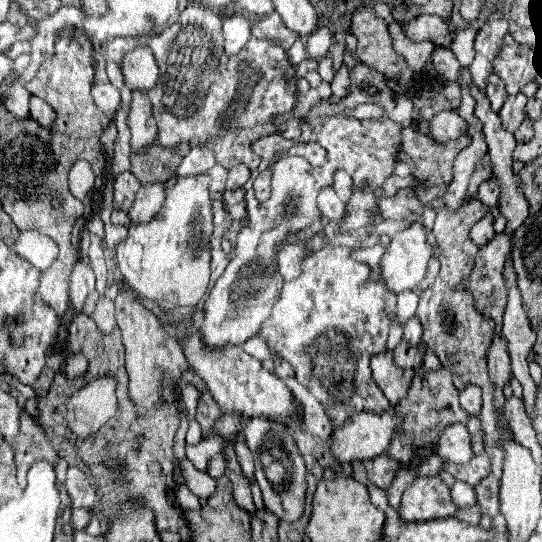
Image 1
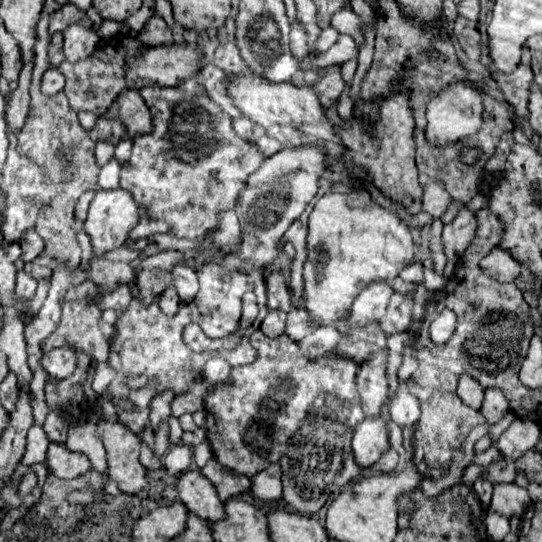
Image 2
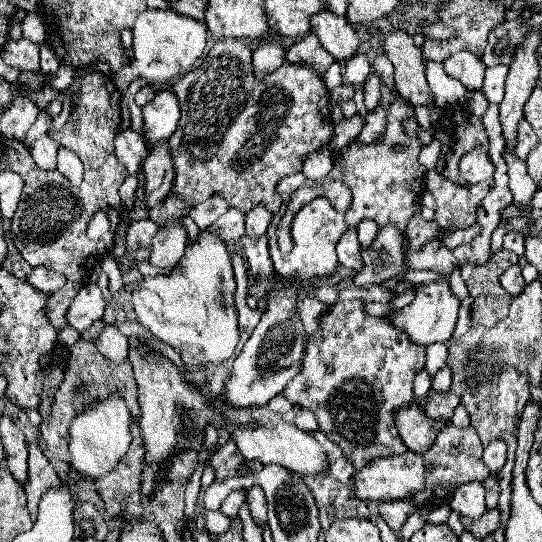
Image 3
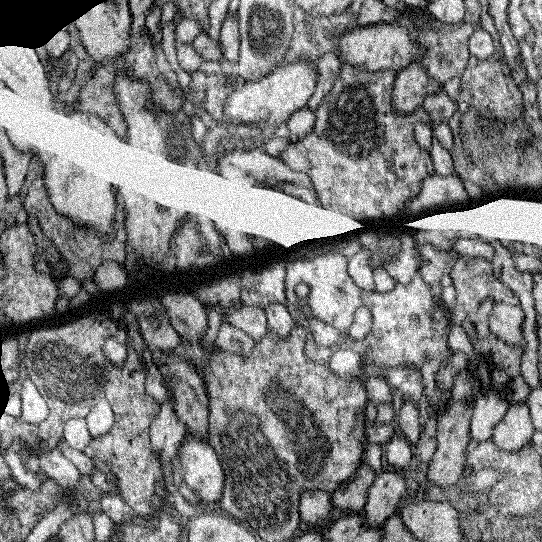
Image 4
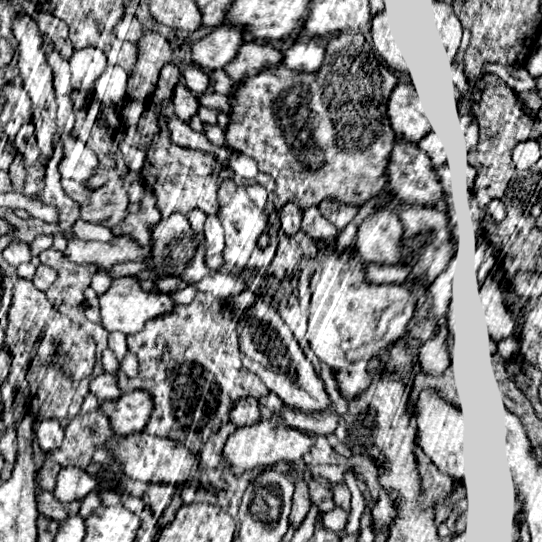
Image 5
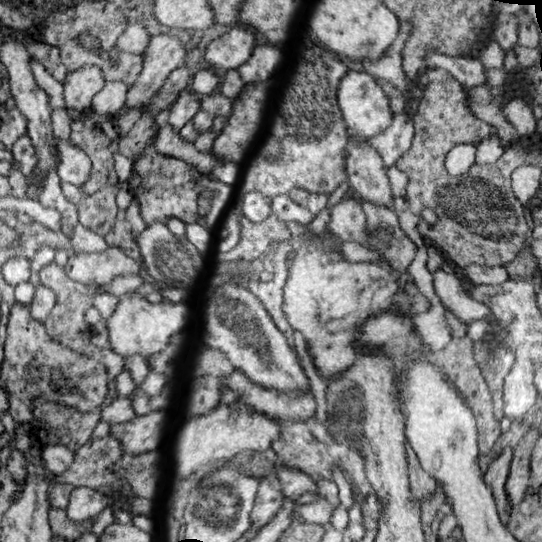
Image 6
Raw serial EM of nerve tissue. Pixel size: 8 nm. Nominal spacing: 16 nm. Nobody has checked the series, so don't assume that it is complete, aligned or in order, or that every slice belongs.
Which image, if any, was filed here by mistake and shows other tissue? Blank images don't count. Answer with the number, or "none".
none

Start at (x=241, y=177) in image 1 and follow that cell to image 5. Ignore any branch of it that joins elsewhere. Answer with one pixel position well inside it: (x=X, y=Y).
(x=290, y=218)

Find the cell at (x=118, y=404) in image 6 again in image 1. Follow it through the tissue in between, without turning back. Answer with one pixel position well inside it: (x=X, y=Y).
(x=402, y=357)

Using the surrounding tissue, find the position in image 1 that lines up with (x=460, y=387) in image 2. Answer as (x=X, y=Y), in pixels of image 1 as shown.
(x=54, y=118)

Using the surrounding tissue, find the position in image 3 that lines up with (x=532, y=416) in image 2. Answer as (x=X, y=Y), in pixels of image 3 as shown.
(x=7, y=141)

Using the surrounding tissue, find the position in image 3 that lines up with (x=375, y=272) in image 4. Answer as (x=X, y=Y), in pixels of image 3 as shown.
(x=362, y=241)

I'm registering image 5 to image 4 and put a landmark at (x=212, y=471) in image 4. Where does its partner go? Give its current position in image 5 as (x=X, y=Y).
(x=397, y=110)

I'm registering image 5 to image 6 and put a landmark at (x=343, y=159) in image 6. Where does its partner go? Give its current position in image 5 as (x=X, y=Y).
(x=386, y=165)

